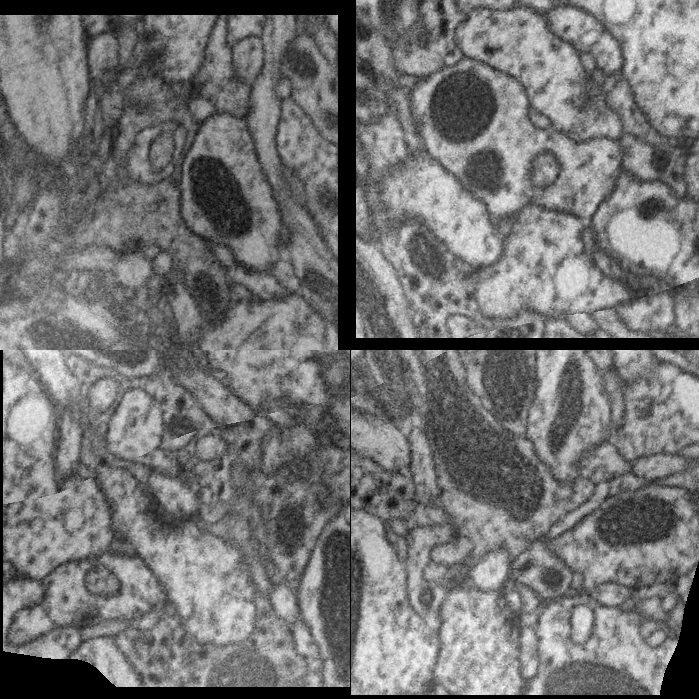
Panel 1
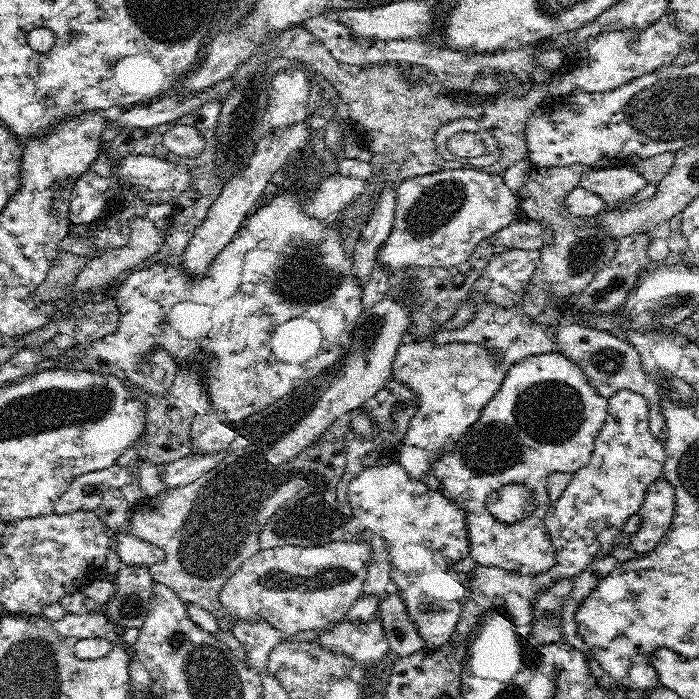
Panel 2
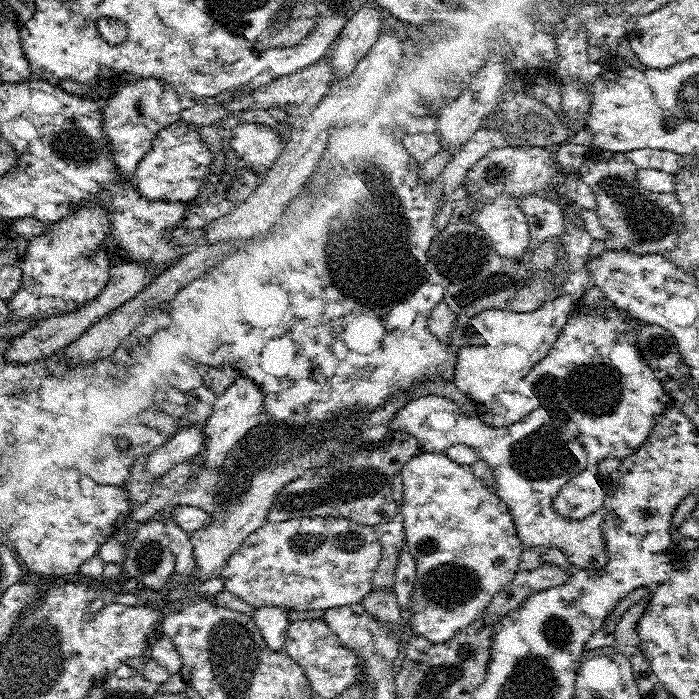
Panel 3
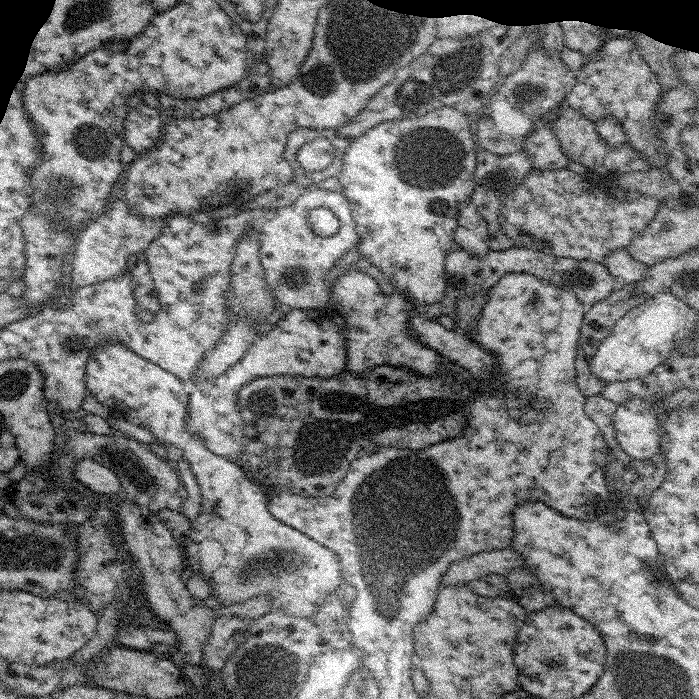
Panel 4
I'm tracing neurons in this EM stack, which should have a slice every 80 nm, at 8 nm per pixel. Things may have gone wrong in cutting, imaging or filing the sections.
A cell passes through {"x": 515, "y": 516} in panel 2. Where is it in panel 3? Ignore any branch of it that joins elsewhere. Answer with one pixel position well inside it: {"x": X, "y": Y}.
{"x": 584, "y": 496}

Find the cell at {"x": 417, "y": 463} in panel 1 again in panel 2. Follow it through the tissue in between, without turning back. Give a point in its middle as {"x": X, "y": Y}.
{"x": 183, "y": 471}

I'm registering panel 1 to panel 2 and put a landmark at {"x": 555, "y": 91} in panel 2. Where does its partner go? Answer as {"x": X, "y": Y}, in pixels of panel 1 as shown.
{"x": 133, "y": 48}

